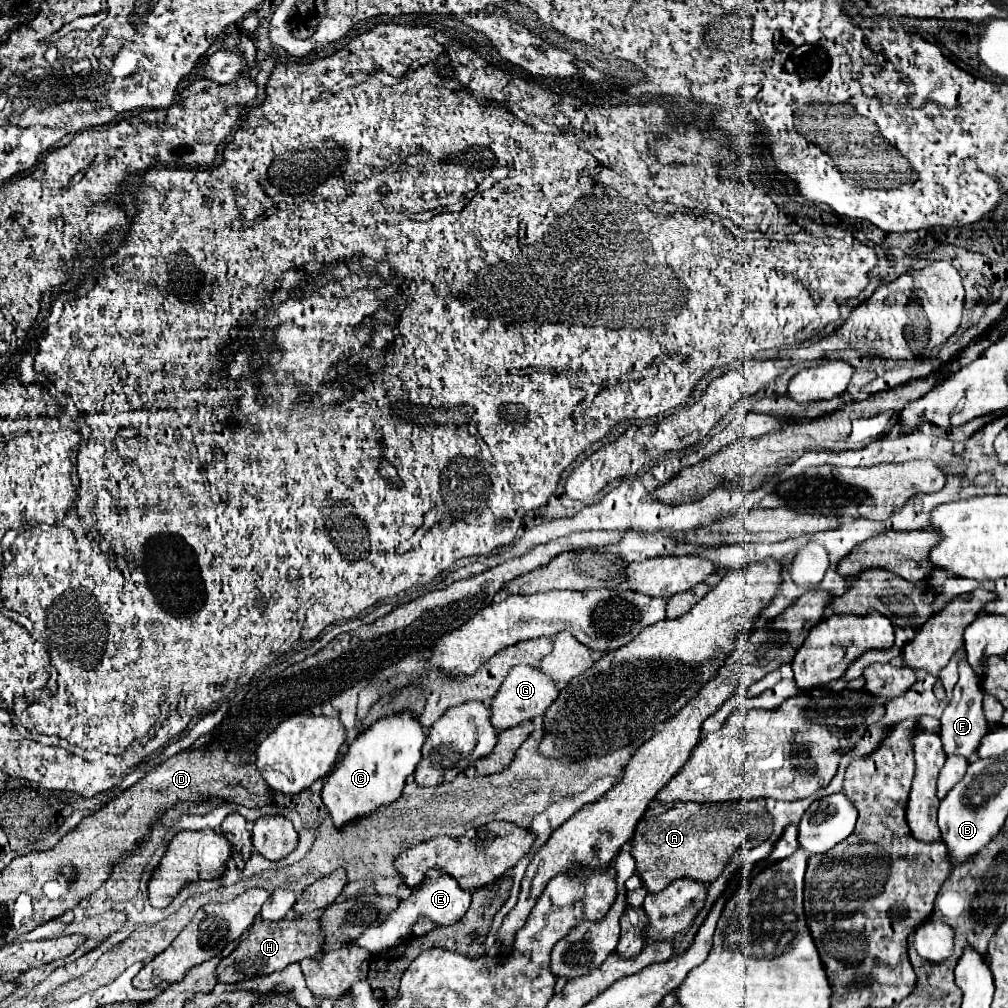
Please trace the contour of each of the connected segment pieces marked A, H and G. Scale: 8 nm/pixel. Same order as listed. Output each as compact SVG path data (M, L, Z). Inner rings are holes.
M757 800L707 804L683 802L659 816L643 818L639 820L631 840L631 856L637 864L635 872L641 876L647 892L653 894L677 878L691 878L695 882L709 884L721 874L725 862L743 842L755 846L771 834L771 830L753 822L753 818L759 818L763 812L765 808L757 804ZM751 838L759 840L751 842Z
M255 920L249 928L247 938L239 940L237 946L225 956L217 966L217 980L225 984L235 984L259 976L267 976L271 972L283 970L291 962L299 962L303 958L315 958L321 954L323 934L319 930L317 920Z
M515 666L507 672L507 678L491 698L491 706L489 706L491 724L497 732L501 732L523 720L533 720L535 716L543 716L543 710L553 702L553 698L557 698L557 688L549 676L541 674L537 668Z

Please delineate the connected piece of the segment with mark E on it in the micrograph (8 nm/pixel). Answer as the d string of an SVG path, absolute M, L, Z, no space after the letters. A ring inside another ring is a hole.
M437 866L427 870L425 874L425 882L421 882L421 886L411 888L411 894L407 898L403 898L399 902L399 906L387 914L387 918L377 926L377 928L367 928L357 942L361 942L363 948L367 948L371 954L381 954L387 948L393 948L405 940L409 940L413 936L413 926L421 920L421 918L429 918L431 922L435 922L437 926L445 926L445 924L455 924L469 908L471 904L471 892L463 892L461 886L457 884L457 880L447 874L445 870L439 870Z

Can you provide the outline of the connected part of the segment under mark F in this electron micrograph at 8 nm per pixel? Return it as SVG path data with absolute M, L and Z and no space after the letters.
M959 656L959 682L953 690L953 698L949 706L945 708L941 716L941 742L945 754L959 754L959 756L969 756L981 742L981 738L987 734L987 720L981 710L983 702L983 692L979 688L979 676L975 670L969 666L967 656Z

